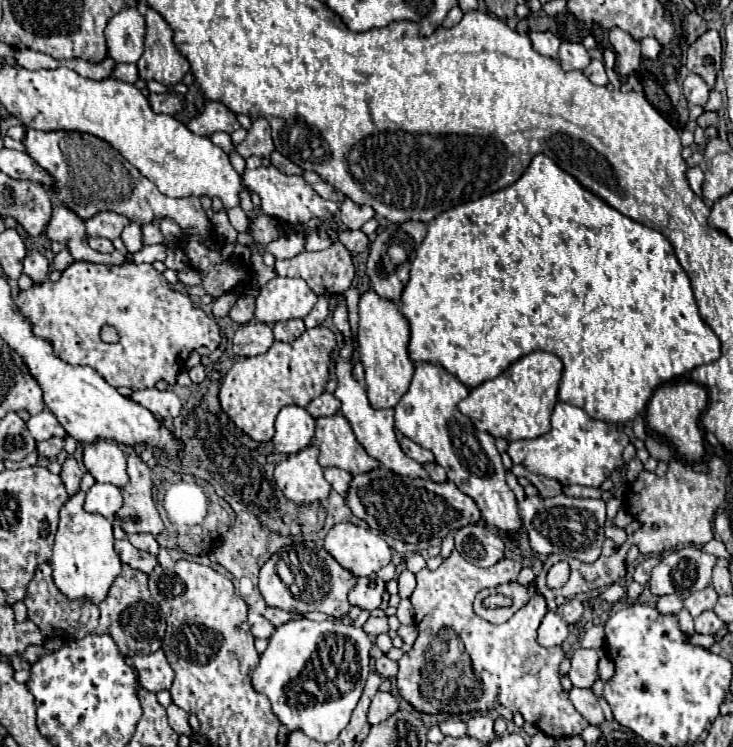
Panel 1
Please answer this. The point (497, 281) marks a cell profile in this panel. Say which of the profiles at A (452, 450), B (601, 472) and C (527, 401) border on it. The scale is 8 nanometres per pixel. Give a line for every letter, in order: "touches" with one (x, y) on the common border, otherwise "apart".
A: touches (446, 371)
B: touches (588, 414)
C: touches (522, 357)

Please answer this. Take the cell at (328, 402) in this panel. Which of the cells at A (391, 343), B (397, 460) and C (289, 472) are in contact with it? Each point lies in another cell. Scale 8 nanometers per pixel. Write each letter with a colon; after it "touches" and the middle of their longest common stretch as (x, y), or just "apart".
A: apart
B: touches (338, 401)
C: apart

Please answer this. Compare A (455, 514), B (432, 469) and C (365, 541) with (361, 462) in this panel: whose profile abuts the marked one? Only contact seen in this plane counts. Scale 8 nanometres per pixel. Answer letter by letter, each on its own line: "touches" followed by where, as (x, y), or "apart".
A: touches (367, 471)
B: apart
C: apart

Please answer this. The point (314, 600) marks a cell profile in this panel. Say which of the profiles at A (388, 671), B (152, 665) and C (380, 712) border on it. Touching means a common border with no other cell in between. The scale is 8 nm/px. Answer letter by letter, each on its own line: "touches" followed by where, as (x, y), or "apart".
A: apart
B: apart
C: apart

